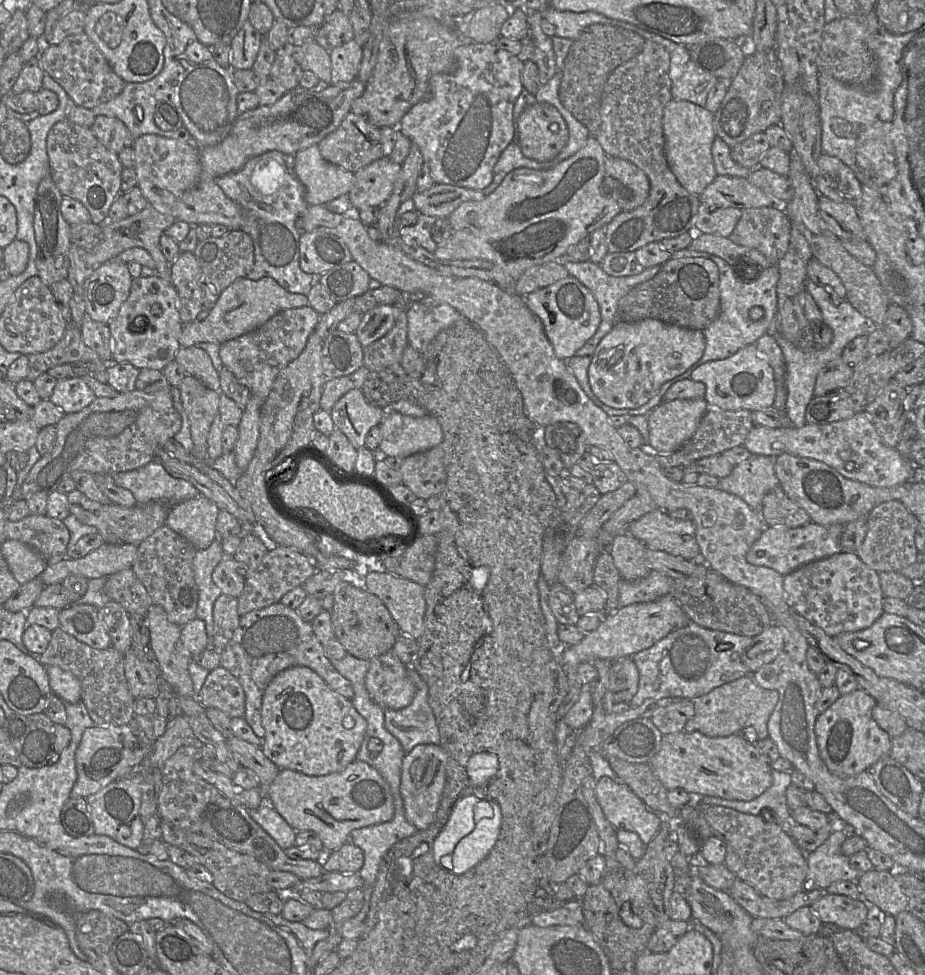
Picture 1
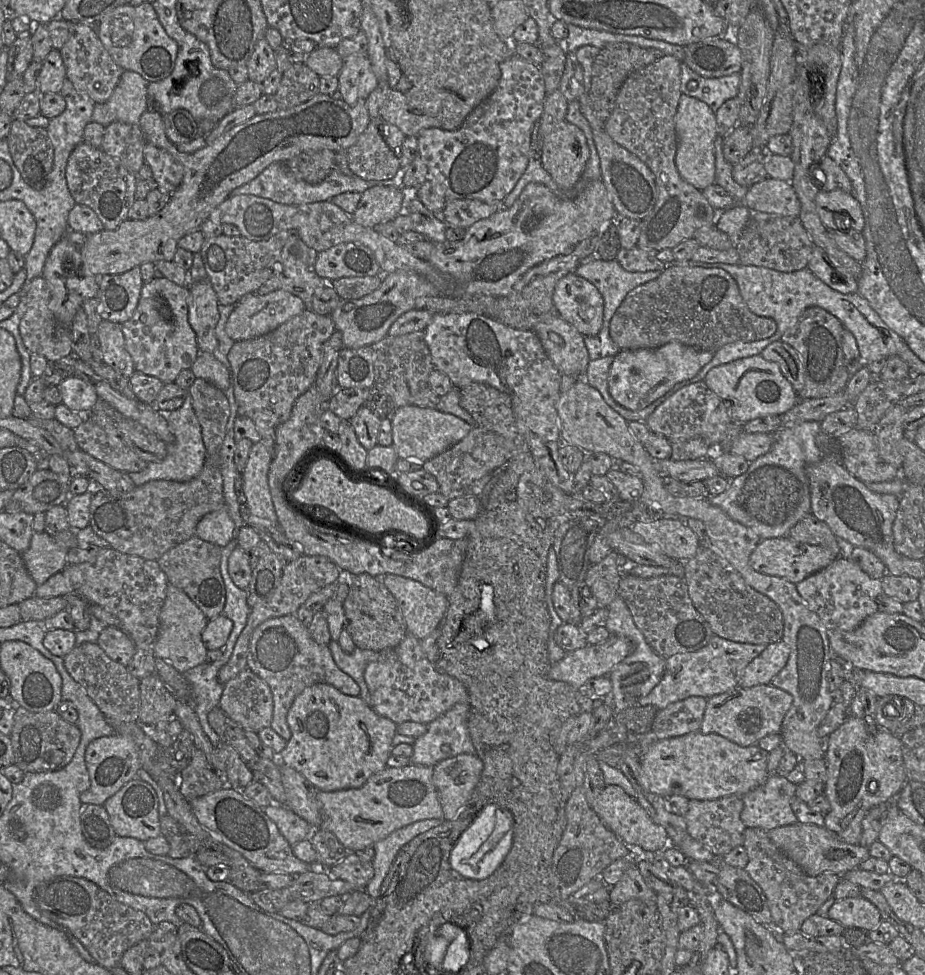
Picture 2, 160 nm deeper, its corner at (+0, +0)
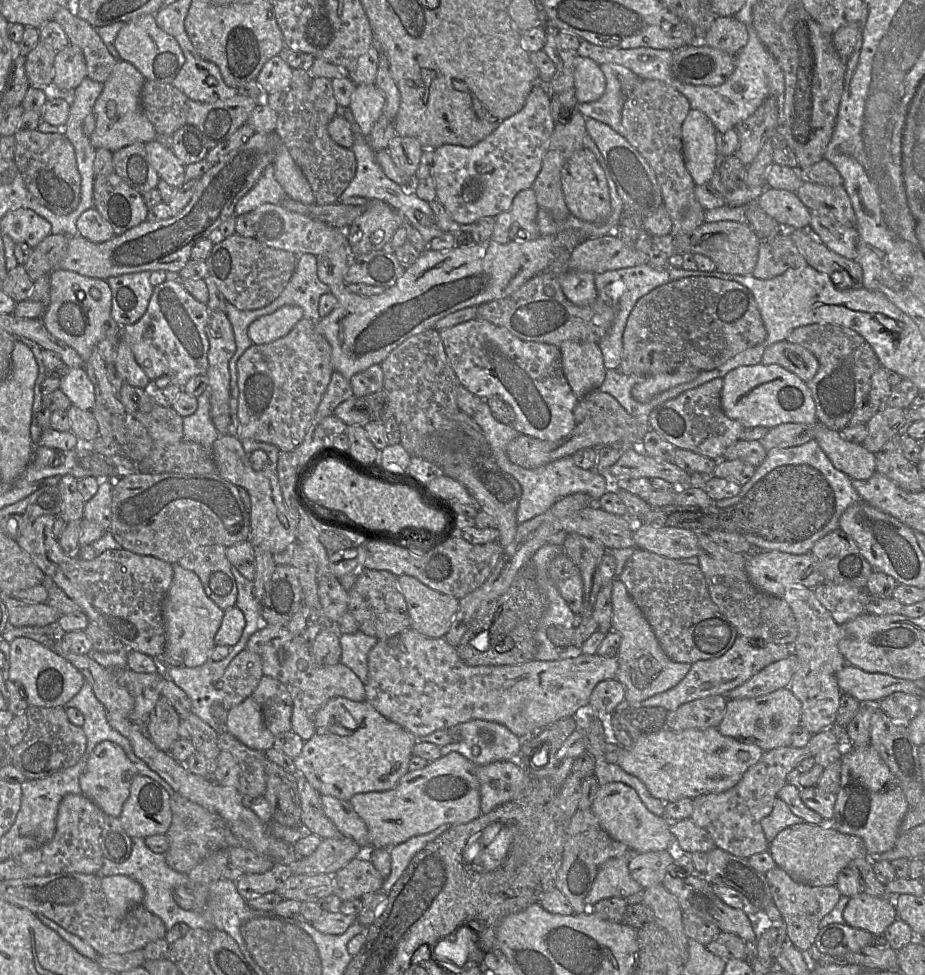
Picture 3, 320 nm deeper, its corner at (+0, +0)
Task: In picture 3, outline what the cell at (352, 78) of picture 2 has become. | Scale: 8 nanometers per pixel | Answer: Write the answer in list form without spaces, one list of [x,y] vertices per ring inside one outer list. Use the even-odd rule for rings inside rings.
[[[359,84],[351,95],[348,109],[361,129],[361,133],[367,137],[375,122],[383,114],[384,107],[384,95],[374,84]]]

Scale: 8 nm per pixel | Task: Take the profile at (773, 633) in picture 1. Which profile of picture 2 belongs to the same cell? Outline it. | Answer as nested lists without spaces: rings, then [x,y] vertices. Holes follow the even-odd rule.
[[[783,640],[767,645],[765,650],[745,668],[739,682],[742,688],[770,684],[771,680],[785,667],[790,648]]]

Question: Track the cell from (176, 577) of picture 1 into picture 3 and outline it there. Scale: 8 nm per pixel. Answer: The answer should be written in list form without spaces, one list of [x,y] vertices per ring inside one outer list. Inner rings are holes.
[[[201,546],[182,557],[176,564],[194,572],[207,596],[223,611],[235,607],[237,584],[231,572],[226,548]]]

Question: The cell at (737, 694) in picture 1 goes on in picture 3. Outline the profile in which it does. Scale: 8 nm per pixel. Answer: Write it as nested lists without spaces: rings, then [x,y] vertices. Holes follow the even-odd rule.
[[[788,688],[755,698],[731,699],[727,700],[724,717],[717,729],[724,736],[758,746],[767,752],[790,746],[792,734],[800,726],[801,708],[800,700]]]

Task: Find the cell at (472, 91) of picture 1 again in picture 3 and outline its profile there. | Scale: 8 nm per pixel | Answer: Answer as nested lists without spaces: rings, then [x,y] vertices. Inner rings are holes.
[[[538,82],[531,89],[524,107],[476,145],[446,144],[431,150],[431,177],[437,200],[458,226],[469,226],[482,218],[495,218],[508,211],[520,191],[532,188],[554,128],[550,92],[546,85]]]

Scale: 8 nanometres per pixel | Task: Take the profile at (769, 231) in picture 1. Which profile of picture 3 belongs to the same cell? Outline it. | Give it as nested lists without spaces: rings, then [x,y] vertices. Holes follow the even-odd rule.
[[[784,229],[775,237],[760,240],[758,260],[753,271],[755,278],[767,280],[789,269],[808,265],[792,241],[791,230]]]

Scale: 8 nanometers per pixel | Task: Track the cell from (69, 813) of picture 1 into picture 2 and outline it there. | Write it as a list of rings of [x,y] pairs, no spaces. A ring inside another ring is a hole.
[[[83,804],[80,812],[82,833],[98,849],[109,847],[117,837],[103,806]]]

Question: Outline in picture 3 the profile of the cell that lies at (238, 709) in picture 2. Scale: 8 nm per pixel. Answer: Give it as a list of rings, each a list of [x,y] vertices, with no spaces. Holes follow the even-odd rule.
[[[263,676],[250,697],[260,705],[264,724],[273,735],[292,731],[293,699],[282,682]]]

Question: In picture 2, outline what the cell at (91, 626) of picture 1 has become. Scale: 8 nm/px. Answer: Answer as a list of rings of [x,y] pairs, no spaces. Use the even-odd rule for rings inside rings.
[[[106,626],[97,639],[96,644],[112,660],[127,667],[131,662],[136,645],[134,642],[119,628]]]

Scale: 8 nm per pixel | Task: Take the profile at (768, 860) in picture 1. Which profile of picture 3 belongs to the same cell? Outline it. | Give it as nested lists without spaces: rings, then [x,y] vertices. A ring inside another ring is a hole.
[[[775,866],[765,873],[772,901],[781,913],[786,924],[786,933],[790,942],[801,951],[814,947],[821,919],[838,903],[841,893],[836,884],[831,886],[808,886],[794,881],[784,870]]]

